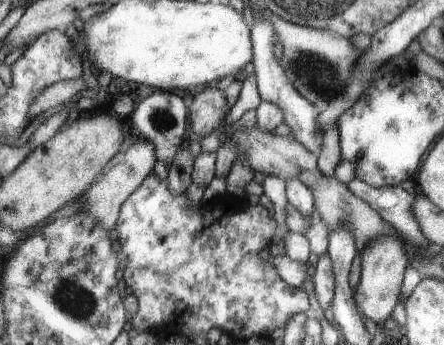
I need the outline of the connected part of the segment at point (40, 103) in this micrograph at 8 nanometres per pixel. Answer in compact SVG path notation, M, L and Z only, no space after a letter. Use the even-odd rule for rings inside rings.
M82 77L76 80L64 80L45 88L32 102L25 126L29 125L28 121L32 121L37 115L64 104L74 95L83 93L85 89Z

